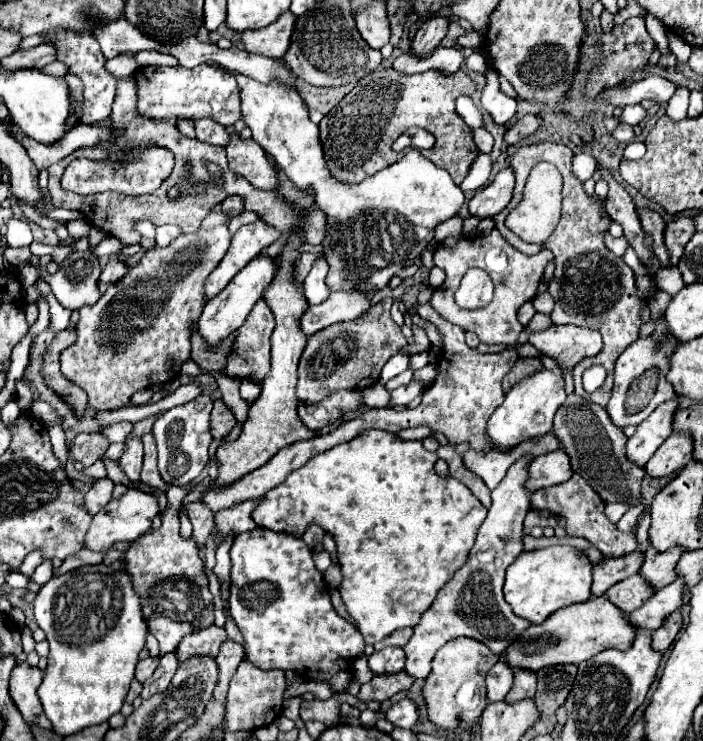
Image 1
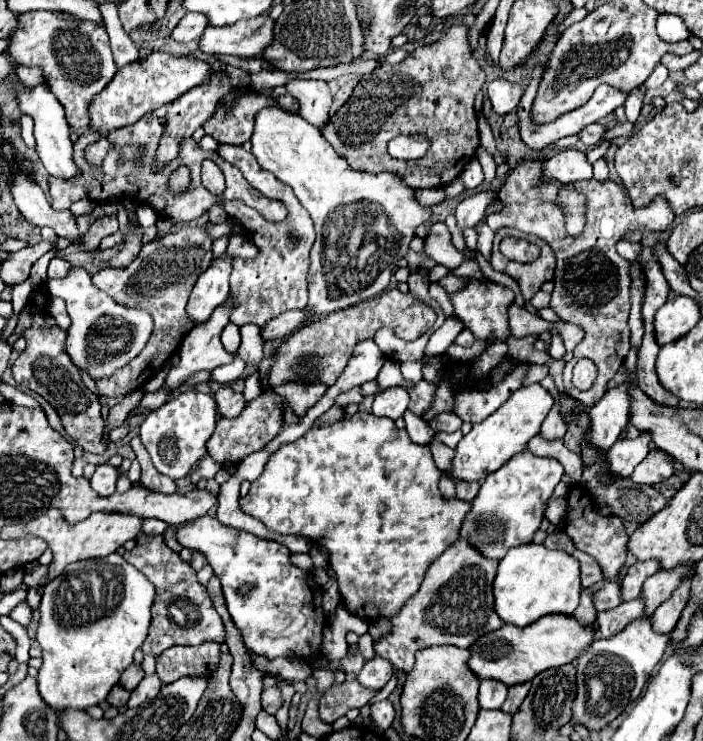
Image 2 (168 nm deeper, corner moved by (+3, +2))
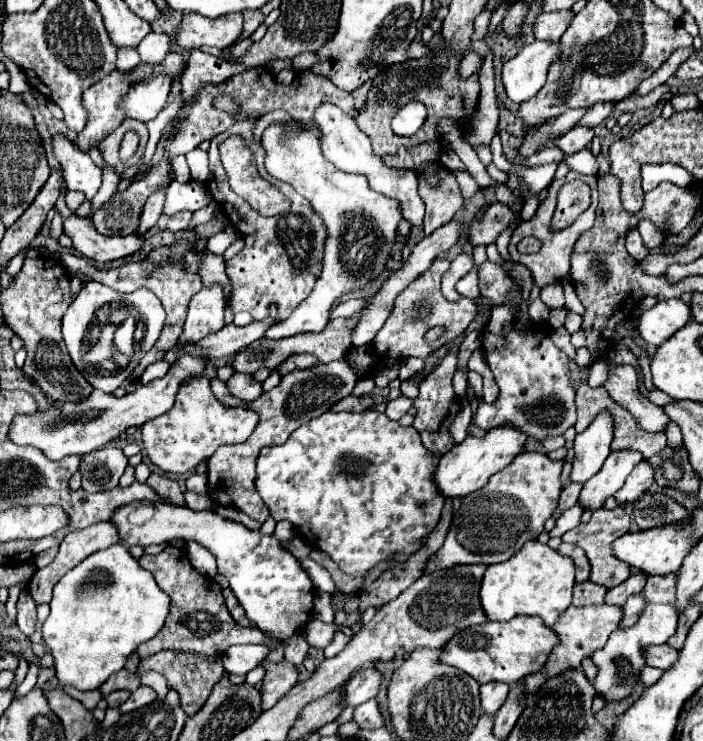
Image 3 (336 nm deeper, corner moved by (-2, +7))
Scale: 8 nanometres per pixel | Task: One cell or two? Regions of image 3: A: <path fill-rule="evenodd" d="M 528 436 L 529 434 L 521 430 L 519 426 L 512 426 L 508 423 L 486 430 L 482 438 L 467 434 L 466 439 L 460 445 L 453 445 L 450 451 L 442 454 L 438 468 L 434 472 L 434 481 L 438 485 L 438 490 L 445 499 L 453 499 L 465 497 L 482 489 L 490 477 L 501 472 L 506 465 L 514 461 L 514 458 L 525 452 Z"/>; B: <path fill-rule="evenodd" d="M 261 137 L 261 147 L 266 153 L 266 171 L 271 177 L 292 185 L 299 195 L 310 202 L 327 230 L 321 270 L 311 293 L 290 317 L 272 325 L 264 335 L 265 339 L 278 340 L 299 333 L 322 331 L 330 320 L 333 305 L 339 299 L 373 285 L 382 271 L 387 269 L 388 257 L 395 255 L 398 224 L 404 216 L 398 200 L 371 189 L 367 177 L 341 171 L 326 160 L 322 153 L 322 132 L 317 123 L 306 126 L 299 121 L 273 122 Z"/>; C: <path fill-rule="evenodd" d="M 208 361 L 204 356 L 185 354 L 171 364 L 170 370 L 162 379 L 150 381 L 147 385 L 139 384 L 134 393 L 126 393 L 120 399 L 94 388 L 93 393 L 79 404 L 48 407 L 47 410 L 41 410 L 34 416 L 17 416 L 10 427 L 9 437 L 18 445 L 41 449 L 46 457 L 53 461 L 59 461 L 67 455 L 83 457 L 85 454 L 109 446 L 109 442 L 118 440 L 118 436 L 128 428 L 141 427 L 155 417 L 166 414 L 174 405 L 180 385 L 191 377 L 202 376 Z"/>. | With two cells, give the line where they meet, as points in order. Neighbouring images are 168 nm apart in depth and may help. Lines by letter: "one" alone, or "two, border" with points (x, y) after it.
A: one
B: one
C: one

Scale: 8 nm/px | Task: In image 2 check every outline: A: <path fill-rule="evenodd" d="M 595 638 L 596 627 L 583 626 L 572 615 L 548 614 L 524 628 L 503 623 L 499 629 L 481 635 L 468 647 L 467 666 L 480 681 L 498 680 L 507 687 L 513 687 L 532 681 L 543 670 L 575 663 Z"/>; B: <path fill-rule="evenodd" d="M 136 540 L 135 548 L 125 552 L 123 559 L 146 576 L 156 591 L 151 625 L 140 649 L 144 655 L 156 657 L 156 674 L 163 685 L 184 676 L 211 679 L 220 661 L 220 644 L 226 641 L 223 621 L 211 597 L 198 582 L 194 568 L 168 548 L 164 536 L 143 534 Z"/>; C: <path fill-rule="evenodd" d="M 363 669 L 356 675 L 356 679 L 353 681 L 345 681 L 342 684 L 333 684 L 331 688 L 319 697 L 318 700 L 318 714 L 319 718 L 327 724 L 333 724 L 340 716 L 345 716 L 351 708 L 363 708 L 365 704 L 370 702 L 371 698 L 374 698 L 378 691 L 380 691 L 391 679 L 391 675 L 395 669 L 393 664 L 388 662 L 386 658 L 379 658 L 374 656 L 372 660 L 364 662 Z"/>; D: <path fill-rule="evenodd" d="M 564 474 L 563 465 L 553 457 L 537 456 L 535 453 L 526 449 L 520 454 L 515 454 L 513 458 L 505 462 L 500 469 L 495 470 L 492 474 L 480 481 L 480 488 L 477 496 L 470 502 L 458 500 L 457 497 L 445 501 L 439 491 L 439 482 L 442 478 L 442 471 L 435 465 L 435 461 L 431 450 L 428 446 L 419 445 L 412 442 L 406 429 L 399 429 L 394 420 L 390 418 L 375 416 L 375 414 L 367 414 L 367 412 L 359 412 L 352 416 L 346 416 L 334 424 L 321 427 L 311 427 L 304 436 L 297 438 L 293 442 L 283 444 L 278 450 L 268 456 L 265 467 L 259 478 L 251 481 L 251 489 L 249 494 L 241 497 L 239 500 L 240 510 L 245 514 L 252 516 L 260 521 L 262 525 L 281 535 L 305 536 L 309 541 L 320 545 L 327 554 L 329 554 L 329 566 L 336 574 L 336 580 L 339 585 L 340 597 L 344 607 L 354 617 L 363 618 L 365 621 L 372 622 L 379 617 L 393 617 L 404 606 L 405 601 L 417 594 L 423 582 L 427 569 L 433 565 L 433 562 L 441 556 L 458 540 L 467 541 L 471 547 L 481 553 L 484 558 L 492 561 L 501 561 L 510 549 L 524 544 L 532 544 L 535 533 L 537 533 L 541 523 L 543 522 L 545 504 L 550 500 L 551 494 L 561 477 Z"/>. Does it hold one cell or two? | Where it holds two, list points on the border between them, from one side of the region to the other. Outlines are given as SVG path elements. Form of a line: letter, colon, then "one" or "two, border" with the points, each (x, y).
A: one
B: two, border (219, 644), (216, 641), (203, 641), (197, 645), (173, 645), (155, 656)
C: two, border (355, 679), (366, 688), (377, 691)
D: two, border (470, 503), (469, 509), (462, 517), (458, 539)

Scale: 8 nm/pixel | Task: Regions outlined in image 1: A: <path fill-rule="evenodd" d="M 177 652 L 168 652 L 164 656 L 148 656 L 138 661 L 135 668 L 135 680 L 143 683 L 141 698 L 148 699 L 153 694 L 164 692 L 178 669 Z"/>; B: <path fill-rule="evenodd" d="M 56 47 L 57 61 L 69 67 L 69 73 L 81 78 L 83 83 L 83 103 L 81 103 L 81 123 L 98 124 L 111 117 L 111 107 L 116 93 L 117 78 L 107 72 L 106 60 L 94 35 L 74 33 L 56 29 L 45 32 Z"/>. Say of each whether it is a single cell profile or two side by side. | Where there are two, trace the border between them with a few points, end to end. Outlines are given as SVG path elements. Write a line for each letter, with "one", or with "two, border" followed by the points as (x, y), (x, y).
A: two, border (161, 656), (155, 670), (142, 682)
B: one

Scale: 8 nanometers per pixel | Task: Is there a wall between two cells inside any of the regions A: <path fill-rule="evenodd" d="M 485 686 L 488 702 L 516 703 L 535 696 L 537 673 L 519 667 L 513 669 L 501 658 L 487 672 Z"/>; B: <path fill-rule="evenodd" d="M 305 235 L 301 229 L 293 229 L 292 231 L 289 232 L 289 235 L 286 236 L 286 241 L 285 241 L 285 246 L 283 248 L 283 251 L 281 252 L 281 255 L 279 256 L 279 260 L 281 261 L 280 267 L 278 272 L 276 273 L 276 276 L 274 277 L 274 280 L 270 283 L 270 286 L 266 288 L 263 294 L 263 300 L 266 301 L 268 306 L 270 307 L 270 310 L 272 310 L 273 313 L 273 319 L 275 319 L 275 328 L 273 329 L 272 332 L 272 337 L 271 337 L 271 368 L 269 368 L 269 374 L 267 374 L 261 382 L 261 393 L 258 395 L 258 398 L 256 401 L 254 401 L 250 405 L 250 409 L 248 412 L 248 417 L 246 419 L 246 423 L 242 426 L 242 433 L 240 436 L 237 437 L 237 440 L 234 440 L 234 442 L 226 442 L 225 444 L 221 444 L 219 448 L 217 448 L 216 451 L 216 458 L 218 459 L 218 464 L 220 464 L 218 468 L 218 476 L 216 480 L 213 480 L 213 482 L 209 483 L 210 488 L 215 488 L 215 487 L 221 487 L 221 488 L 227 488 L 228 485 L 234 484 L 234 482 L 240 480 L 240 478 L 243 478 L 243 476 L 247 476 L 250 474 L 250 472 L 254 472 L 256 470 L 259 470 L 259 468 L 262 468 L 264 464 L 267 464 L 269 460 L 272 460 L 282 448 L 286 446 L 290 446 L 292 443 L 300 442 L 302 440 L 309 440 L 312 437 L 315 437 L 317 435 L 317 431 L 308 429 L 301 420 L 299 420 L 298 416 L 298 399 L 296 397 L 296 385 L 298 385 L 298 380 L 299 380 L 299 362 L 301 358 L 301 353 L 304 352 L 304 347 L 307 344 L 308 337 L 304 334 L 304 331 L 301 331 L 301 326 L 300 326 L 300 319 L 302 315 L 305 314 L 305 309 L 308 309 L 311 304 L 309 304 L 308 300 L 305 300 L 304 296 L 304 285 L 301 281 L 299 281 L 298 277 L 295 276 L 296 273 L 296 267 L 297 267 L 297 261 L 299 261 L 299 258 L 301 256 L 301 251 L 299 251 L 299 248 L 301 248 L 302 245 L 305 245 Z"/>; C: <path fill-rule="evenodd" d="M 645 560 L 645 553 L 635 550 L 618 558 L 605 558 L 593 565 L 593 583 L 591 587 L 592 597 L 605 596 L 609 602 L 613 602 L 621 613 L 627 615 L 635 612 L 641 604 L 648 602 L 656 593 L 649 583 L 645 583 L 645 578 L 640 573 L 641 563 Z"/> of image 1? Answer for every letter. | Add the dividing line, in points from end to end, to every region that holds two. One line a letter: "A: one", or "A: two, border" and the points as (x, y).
A: two, border (513, 669), (511, 688), (505, 694), (505, 700)
B: one
C: two, border (638, 573), (634, 573), (614, 583), (605, 592), (605, 595)

